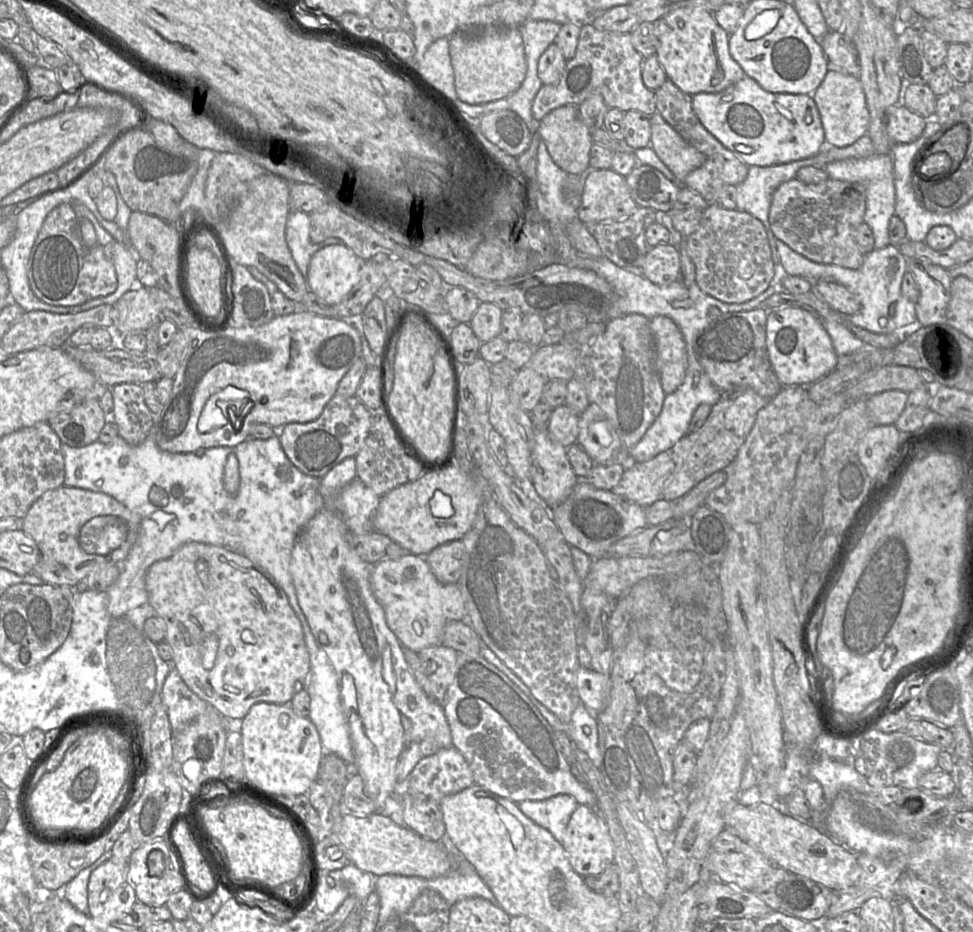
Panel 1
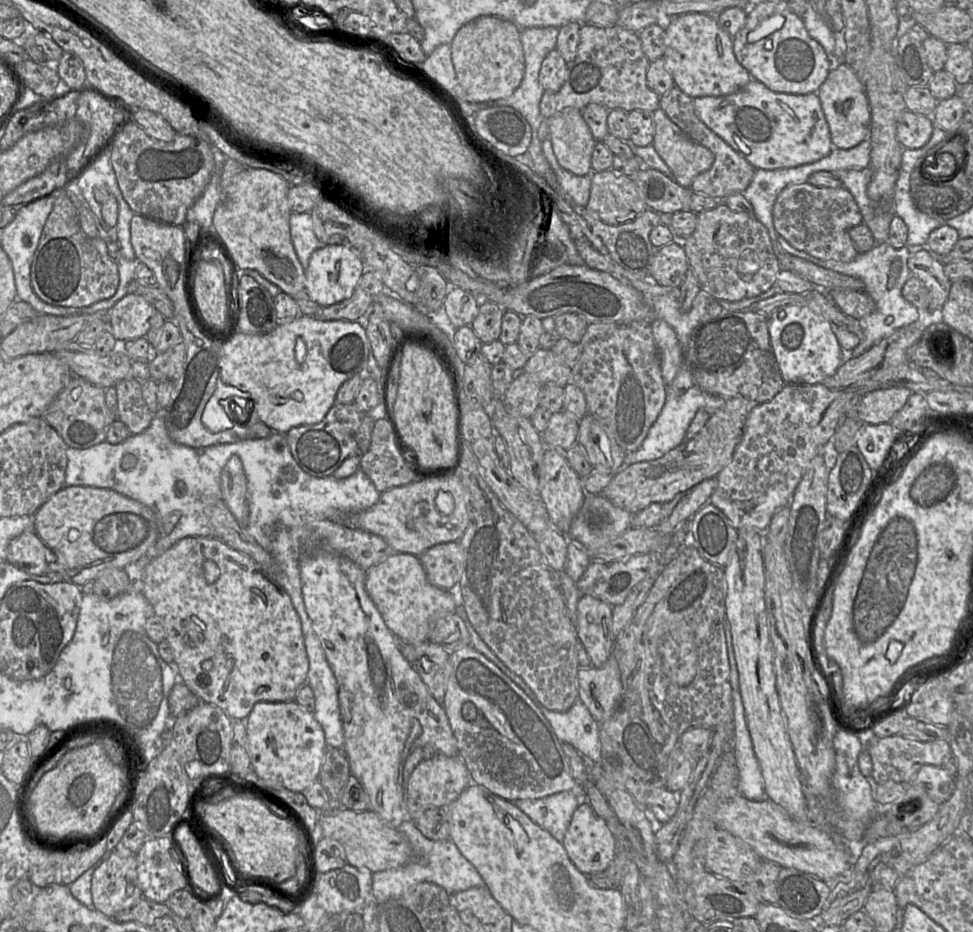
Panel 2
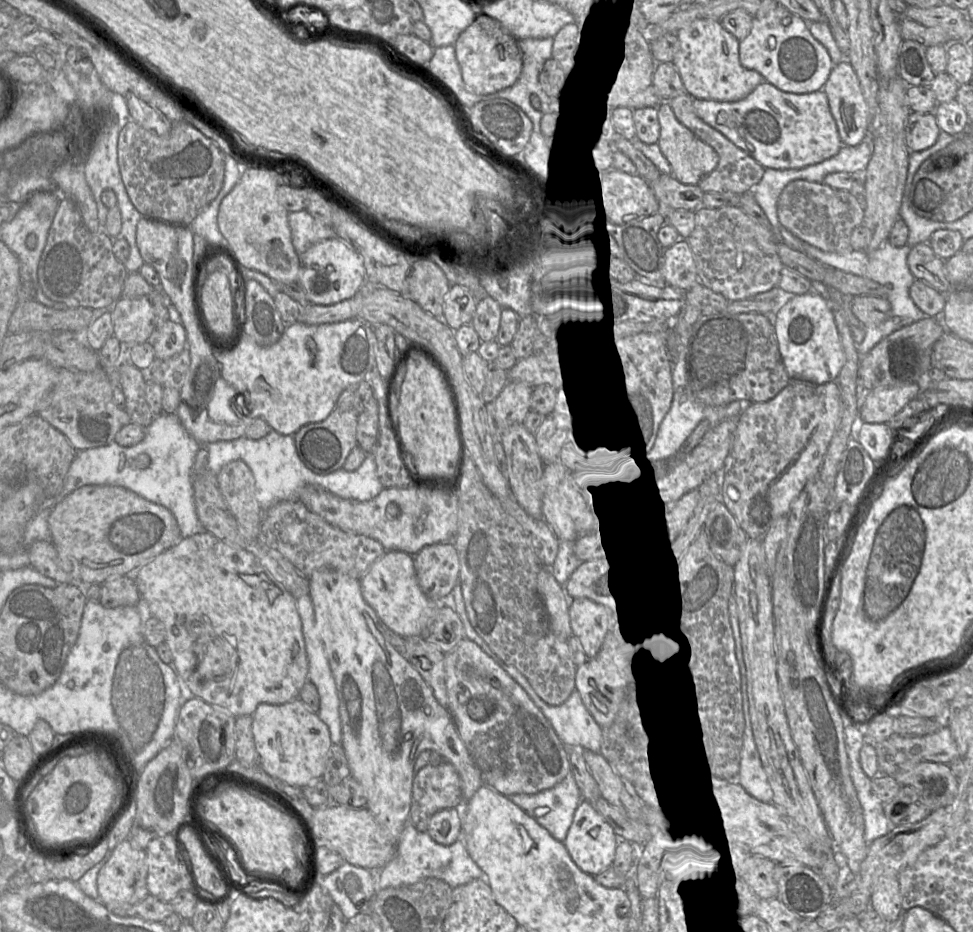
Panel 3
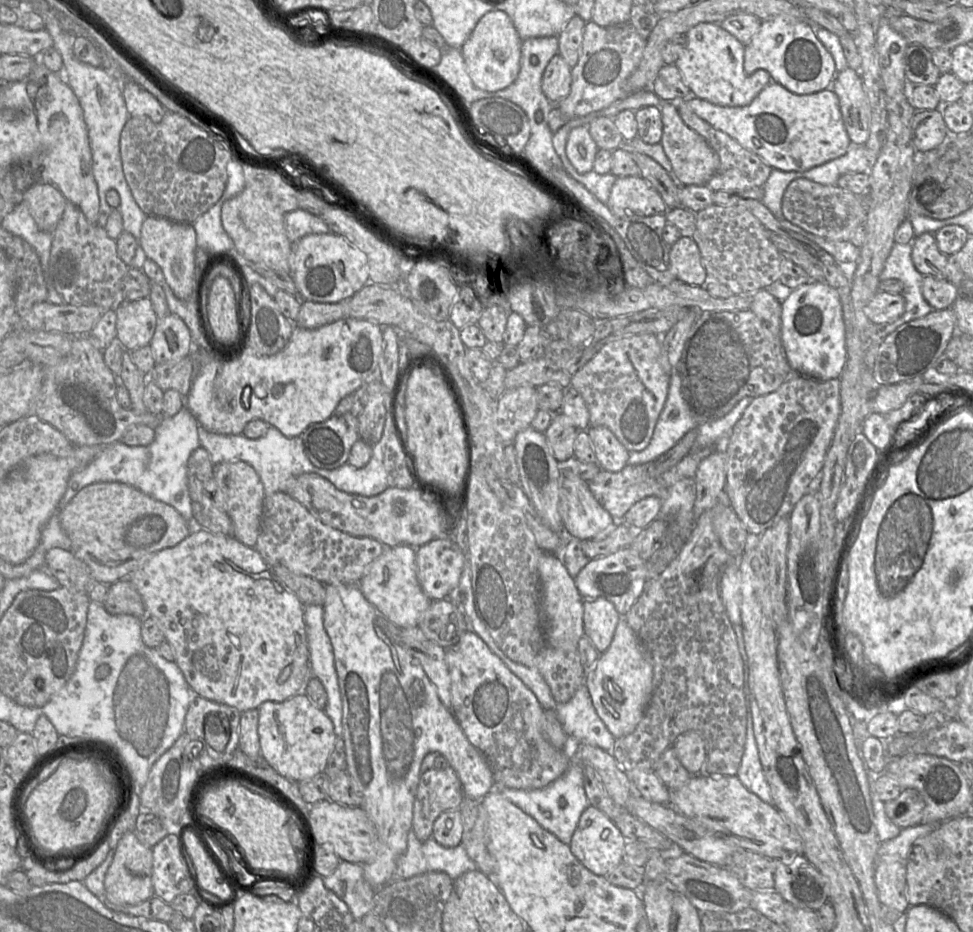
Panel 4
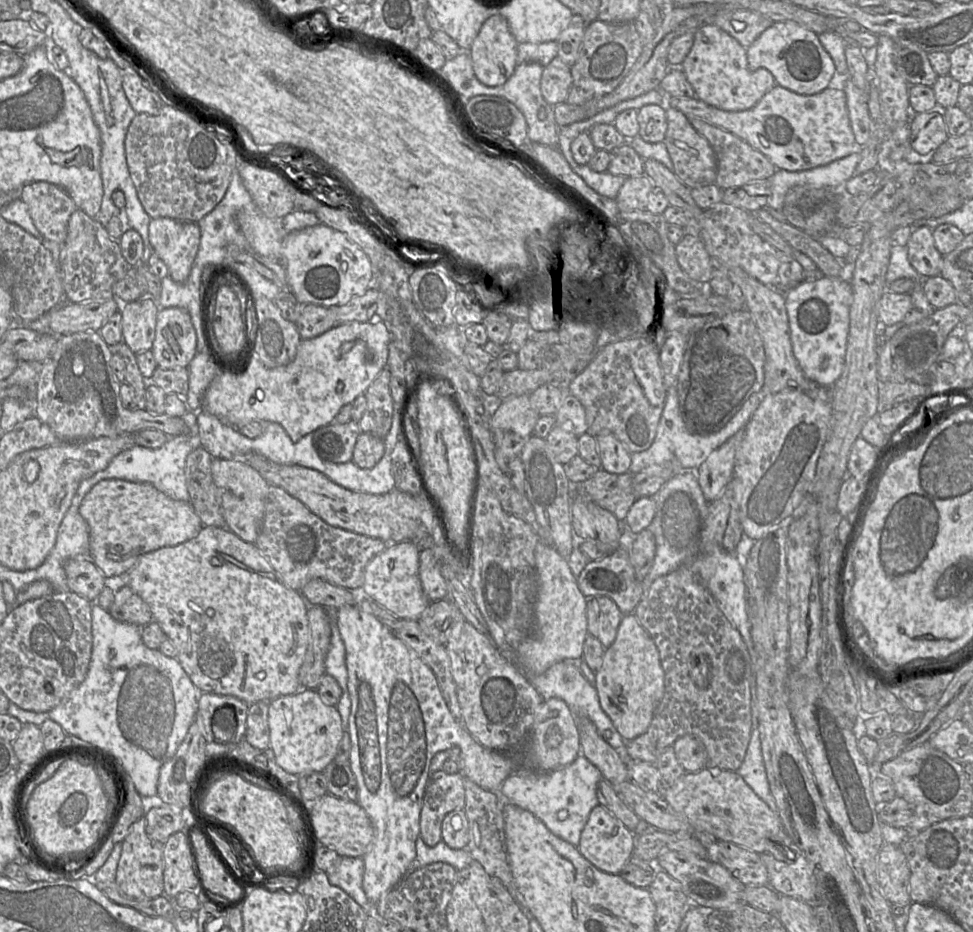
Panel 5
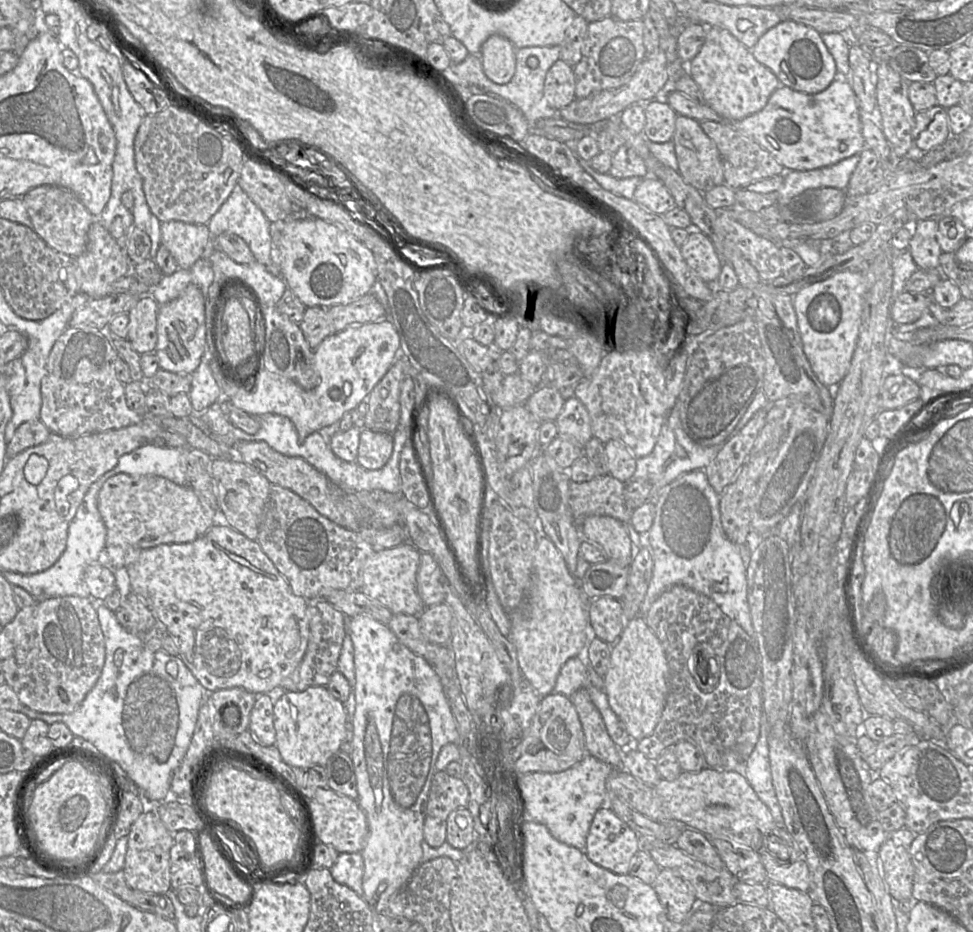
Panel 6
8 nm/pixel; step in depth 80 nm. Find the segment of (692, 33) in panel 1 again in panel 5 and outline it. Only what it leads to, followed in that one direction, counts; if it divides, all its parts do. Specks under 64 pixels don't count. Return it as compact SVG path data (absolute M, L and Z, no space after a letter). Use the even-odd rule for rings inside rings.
M704 24L694 34L693 46L680 68L701 101L725 111L744 111L753 108L776 85L767 69L750 71L746 48L716 25Z

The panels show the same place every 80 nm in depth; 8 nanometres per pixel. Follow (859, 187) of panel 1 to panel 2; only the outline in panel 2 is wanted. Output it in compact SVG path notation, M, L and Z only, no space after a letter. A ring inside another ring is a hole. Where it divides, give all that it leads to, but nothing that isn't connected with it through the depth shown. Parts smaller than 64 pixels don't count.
M808 182L785 188L773 208L773 223L777 233L795 249L822 260L850 262L858 254L849 235L850 229L863 218L853 195L845 188L814 186Z

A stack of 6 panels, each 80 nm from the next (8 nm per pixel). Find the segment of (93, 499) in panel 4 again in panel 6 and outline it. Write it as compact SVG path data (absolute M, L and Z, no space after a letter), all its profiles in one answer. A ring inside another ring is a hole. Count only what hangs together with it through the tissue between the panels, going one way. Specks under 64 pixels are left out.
M120 473L107 479L98 492L97 506L107 530L100 564L112 569L128 566L146 549L162 544L195 541L216 524L214 518L206 514L198 496L189 485L179 486L156 475L132 476Z

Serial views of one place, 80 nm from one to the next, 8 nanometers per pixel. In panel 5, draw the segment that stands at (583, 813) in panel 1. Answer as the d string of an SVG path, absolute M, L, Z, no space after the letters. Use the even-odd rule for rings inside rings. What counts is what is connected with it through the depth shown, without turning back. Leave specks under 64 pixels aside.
M597 805L589 814L577 848L582 856L599 870L619 875L627 860L633 855L634 843L634 833L607 809Z

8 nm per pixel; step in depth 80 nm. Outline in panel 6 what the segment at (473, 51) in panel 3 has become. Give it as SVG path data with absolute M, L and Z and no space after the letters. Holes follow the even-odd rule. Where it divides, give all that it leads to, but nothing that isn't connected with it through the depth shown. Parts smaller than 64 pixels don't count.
M493 34L481 46L480 59L484 74L492 82L507 84L516 70L516 48L504 36Z

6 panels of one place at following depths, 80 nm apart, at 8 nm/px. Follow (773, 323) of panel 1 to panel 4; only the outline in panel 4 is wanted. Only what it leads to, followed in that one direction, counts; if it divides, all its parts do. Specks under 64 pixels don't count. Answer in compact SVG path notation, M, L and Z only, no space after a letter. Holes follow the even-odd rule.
M809 281L782 302L781 342L790 367L818 380L839 379L846 362L846 335L838 292L822 281Z

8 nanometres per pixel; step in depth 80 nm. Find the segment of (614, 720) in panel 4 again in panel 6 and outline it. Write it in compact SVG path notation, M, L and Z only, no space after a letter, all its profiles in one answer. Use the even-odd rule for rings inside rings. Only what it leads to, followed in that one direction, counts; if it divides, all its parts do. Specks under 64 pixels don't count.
M637 615L627 621L619 639L612 645L603 691L609 706L634 740L651 735L661 718L667 696L667 671L663 647L644 616Z

